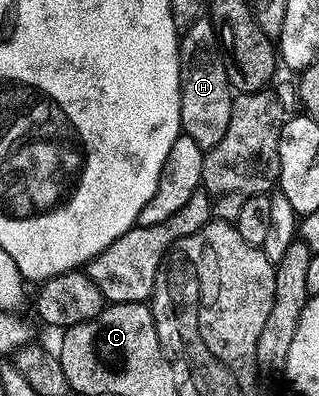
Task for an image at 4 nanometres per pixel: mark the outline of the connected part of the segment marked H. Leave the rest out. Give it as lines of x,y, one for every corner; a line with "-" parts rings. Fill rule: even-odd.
209,18
198,19
181,32
178,44
180,65
180,121
182,134
192,137
203,152
210,151
224,133
228,133
228,121
232,117
235,96
228,81
224,55
218,46
218,35

